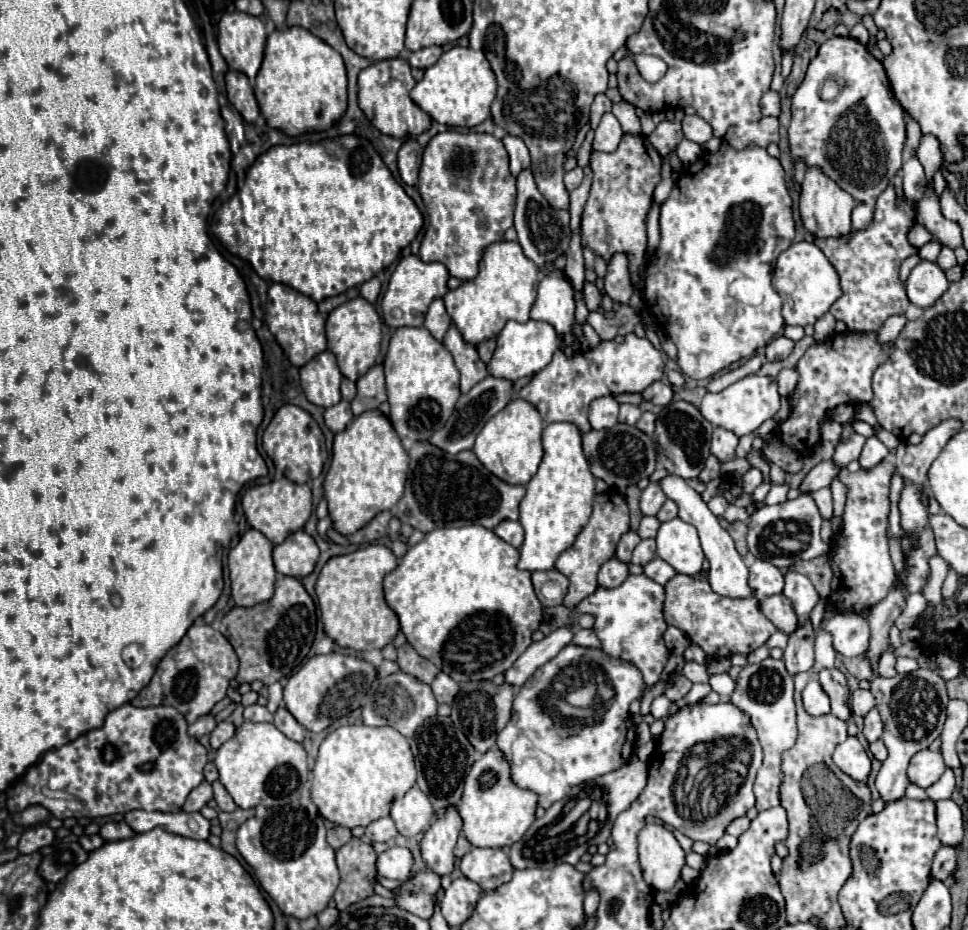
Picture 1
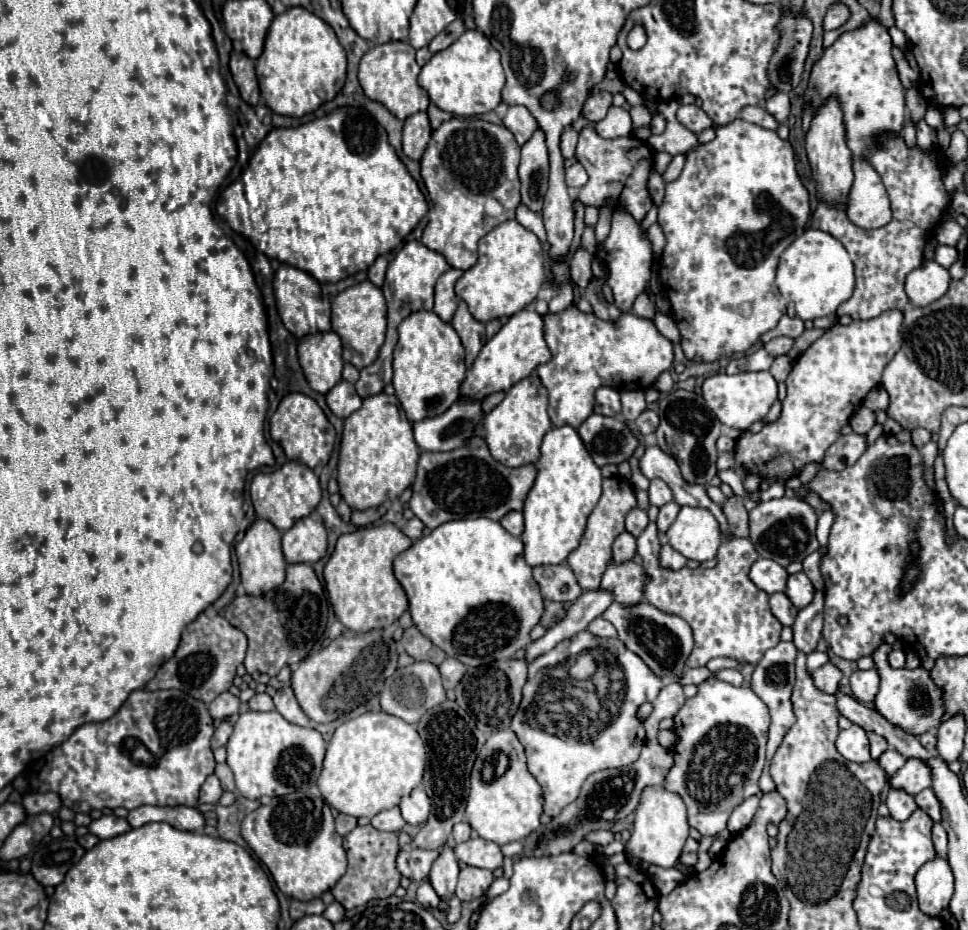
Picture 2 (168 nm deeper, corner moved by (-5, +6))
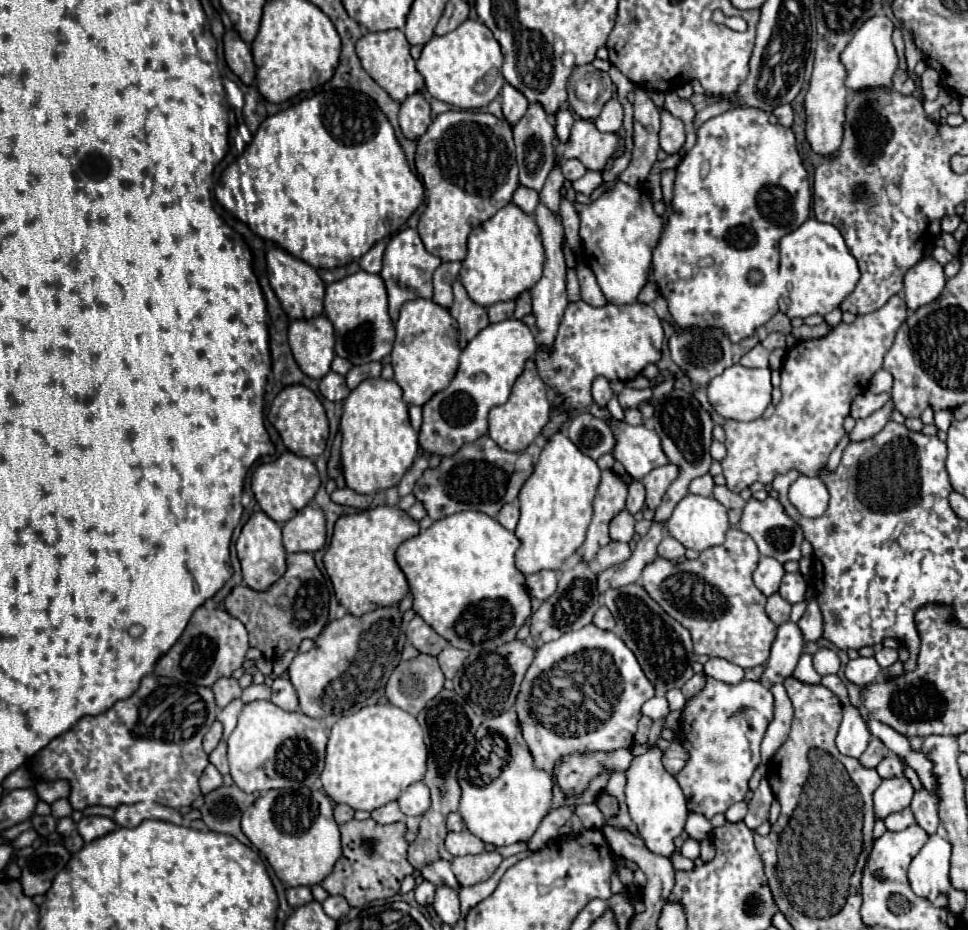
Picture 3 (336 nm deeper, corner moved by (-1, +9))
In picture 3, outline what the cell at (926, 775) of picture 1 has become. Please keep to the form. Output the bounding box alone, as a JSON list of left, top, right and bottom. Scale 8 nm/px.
[873,777,913,819]

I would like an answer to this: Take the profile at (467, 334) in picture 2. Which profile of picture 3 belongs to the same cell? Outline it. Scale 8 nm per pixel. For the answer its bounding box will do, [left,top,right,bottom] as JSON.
[449,279,489,347]

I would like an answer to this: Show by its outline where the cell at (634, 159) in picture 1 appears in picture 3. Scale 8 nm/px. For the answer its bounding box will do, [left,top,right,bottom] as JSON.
[563,119,621,171]

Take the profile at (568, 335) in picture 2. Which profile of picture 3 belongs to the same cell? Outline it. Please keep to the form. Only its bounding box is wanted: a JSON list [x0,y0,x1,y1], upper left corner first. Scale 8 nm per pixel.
[537,301,663,411]

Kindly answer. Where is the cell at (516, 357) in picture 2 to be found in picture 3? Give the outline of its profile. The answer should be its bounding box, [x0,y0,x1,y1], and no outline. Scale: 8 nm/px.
[419,319,537,457]

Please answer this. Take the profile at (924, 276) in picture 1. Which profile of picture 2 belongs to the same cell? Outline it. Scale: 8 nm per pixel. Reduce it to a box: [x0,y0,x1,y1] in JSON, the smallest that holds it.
[905,260,949,306]

